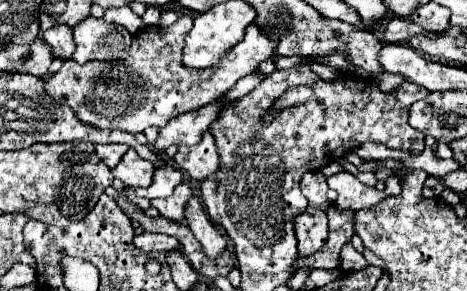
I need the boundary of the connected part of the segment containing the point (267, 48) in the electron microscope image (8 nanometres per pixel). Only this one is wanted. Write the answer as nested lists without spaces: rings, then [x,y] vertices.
[[[181,16],[171,26],[147,26],[133,36],[127,58],[119,62],[91,60],[79,66],[75,60],[67,60],[57,74],[45,82],[45,90],[57,104],[69,104],[75,116],[99,130],[121,130],[129,134],[143,132],[147,126],[165,126],[171,118],[199,110],[207,102],[221,98],[239,78],[251,74],[263,60],[273,54],[275,42],[263,38],[255,24],[245,32],[245,38],[229,48],[219,64],[207,70],[187,70],[179,62],[180,43],[193,27],[191,16]]]

